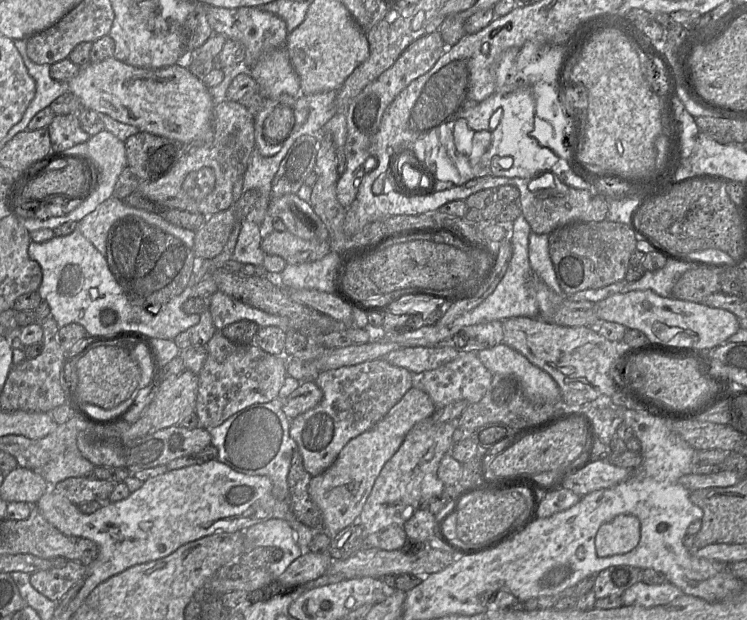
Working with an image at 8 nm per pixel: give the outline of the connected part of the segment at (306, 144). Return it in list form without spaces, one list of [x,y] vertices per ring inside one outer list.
[[[302,134],[293,142],[272,181],[271,198],[278,198],[285,194],[297,194],[305,179],[314,171],[318,149],[319,136]]]

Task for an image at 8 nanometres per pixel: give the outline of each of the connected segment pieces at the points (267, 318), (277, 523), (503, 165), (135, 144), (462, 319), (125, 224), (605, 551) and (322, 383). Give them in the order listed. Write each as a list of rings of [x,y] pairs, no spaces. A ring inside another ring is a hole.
[[[219,290],[207,300],[208,310],[211,313],[217,331],[240,320],[253,321],[260,327],[276,326],[285,333],[293,330],[292,322],[288,318],[268,314]]]
[[[272,518],[244,531],[244,553],[256,547],[271,546],[283,550],[281,560],[270,563],[266,567],[274,578],[278,578],[294,560],[302,555],[292,527],[285,520]]]
[[[520,88],[512,93],[494,93],[471,110],[466,118],[446,125],[446,151],[457,168],[462,185],[484,176],[528,178],[550,170],[559,163],[559,157],[547,147],[541,146],[533,137],[535,99],[529,88]]]
[[[140,131],[126,140],[125,147],[128,168],[142,181],[156,181],[176,166],[187,145]]]
[[[521,214],[510,226],[510,242],[512,256],[507,270],[496,286],[495,290],[473,310],[458,317],[450,328],[463,328],[490,321],[503,321],[512,317],[539,318],[537,301],[532,297],[532,274],[529,263],[528,245],[531,227],[525,217]]]
[[[124,216],[111,225],[106,250],[104,257],[130,303],[152,314],[158,313],[164,304],[181,294],[192,275],[193,249],[137,216]]]
[[[619,514],[599,528],[595,548],[599,557],[626,554],[640,541],[640,521],[632,514]]]
[[[384,359],[319,372],[314,382],[323,392],[321,402],[292,419],[289,430],[305,470],[313,477],[330,467],[350,440],[375,426],[401,400],[412,387],[412,376]]]

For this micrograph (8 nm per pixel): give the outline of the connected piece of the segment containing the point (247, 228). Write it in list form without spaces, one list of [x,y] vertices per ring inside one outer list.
[[[244,221],[241,224],[232,259],[255,267],[262,266],[265,256],[261,249],[263,238],[264,232],[259,225],[252,221]]]

